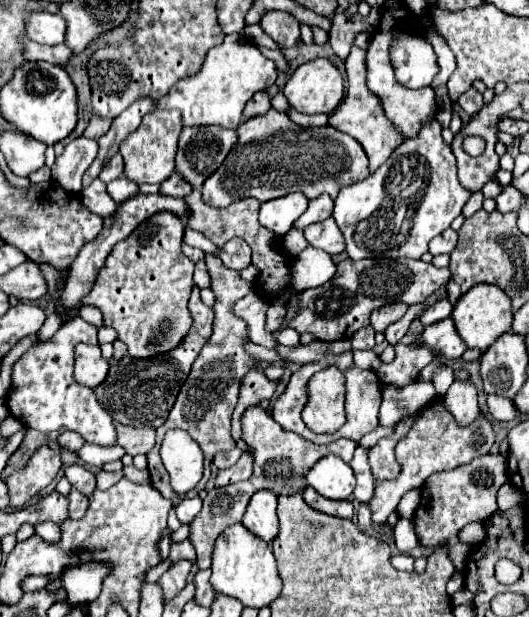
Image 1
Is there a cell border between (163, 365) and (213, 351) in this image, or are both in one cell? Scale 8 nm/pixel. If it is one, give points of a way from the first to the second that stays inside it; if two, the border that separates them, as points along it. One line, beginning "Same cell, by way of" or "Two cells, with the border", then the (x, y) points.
Two cells, with the border (166, 420), (180, 393), (182, 384), (187, 380), (192, 364), (196, 361), (202, 348), (208, 343), (212, 335), (215, 320), (213, 307)

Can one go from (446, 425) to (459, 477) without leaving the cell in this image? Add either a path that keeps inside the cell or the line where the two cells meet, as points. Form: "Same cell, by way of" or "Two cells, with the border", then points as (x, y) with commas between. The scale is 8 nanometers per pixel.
Two cells, with the border (421, 489), (426, 480), (431, 475), (436, 475), (436, 472), (459, 468), (477, 457), (489, 454)

